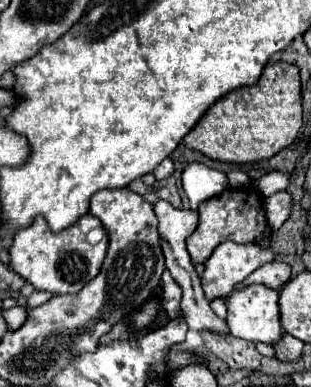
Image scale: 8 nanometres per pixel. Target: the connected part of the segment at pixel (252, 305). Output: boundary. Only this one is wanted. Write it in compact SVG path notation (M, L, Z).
M249 284L243 290L233 290L229 296L225 296L225 306L227 306L225 322L229 324L229 332L249 342L265 342L265 344L277 342L283 334L277 314L279 310L277 300L279 300L279 292L273 288L265 288L263 284Z

